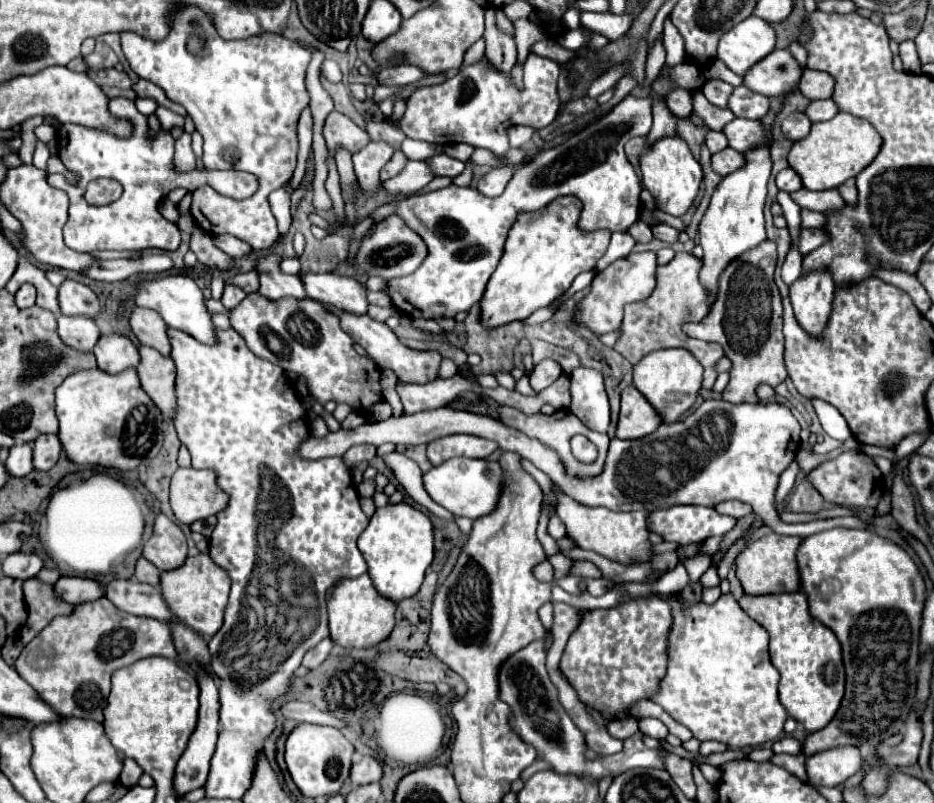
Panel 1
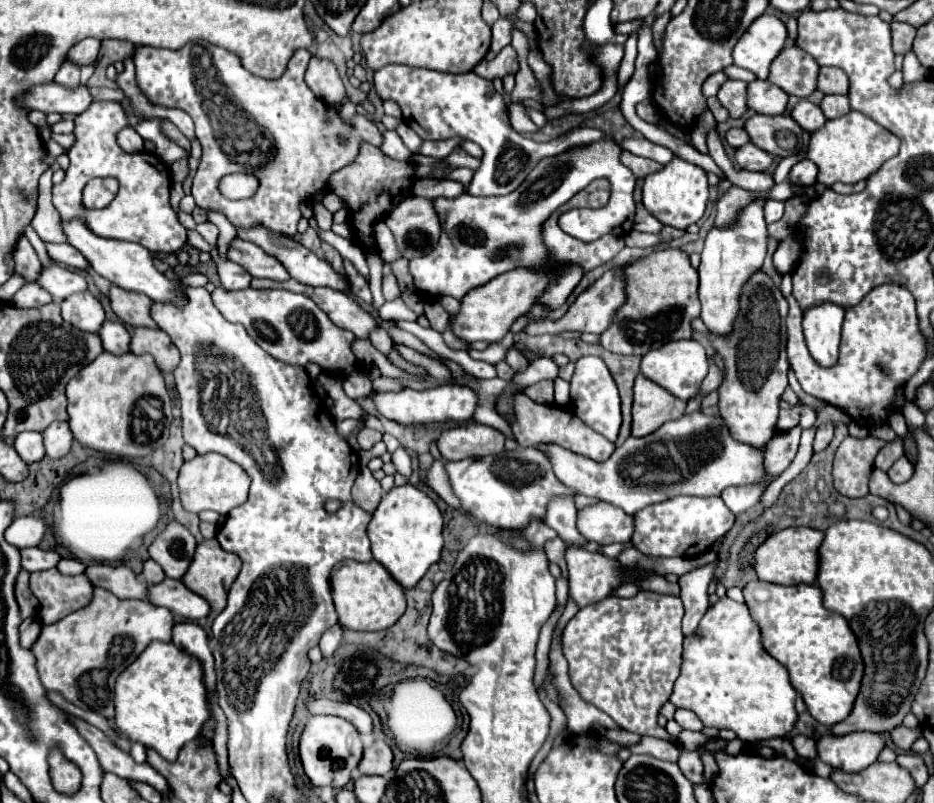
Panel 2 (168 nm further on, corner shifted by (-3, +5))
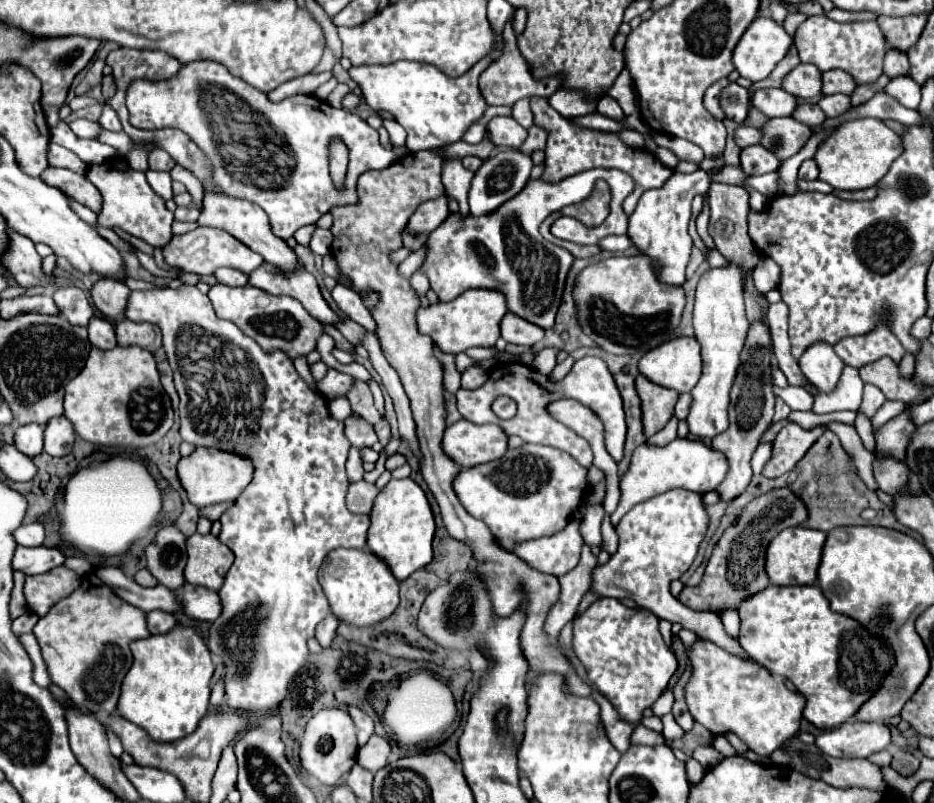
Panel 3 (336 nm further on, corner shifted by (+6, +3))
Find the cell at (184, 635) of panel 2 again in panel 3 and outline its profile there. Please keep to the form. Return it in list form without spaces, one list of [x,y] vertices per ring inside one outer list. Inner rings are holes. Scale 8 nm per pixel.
[[[149,611],[147,613],[147,627],[149,627],[151,635],[165,633],[165,631],[173,629],[175,625],[177,625],[177,619],[171,613],[165,613],[165,611]]]

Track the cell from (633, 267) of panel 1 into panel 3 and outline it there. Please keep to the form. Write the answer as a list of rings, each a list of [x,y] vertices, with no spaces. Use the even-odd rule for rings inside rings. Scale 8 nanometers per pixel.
[[[507,313],[505,319],[501,321],[501,337],[513,345],[533,347],[535,343],[539,343],[543,339],[543,333],[545,331],[541,327],[537,327],[525,319],[519,319],[513,313]]]

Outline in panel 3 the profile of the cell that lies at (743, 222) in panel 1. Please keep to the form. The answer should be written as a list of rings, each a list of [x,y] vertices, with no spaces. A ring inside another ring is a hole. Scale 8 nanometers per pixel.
[[[737,265],[725,269],[709,269],[699,285],[695,295],[695,313],[693,313],[695,339],[701,345],[703,355],[703,375],[691,391],[691,407],[687,415],[689,433],[699,439],[713,439],[729,427],[727,407],[733,379],[737,377],[737,367],[741,363],[741,347],[745,345],[745,331],[749,329],[749,319],[743,305],[743,273]]]

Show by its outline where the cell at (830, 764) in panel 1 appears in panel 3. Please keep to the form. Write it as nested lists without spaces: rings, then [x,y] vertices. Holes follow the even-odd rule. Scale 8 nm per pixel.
[[[847,721],[837,729],[821,733],[815,743],[831,757],[869,757],[871,753],[883,751],[891,745],[891,731],[885,723]]]

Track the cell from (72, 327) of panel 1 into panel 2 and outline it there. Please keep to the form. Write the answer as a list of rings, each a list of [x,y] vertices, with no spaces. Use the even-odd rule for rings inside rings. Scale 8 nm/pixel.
[[[88,291],[62,301],[62,319],[86,333],[98,333],[104,323],[104,309]]]

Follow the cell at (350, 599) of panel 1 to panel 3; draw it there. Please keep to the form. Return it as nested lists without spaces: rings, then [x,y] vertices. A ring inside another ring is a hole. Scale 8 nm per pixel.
[[[333,549],[321,567],[321,587],[337,619],[353,625],[375,625],[387,619],[399,605],[399,583],[383,559],[369,549]]]

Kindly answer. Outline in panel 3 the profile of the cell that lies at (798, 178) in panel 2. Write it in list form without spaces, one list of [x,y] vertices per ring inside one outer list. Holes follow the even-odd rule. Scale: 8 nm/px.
[[[807,159],[805,163],[801,163],[801,167],[799,167],[801,179],[817,179],[817,175],[819,175],[819,167],[813,159]]]

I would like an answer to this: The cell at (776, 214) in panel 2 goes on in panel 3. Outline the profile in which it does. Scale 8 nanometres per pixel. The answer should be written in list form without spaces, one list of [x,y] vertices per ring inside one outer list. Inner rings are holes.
[[[723,165],[719,169],[719,173],[715,173],[715,175],[709,175],[701,169],[697,169],[695,173],[689,173],[689,175],[675,171],[673,177],[665,183],[665,187],[649,189],[643,193],[643,197],[637,203],[637,209],[629,217],[627,235],[633,241],[633,245],[639,249],[639,253],[647,255],[651,259],[659,281],[663,281],[665,285],[683,285],[685,283],[685,269],[687,269],[691,249],[693,249],[693,241],[689,235],[689,221],[692,215],[691,199],[697,194],[708,193],[709,185],[713,181],[745,187],[749,191],[751,207],[755,211],[761,211],[767,207],[767,197],[763,193],[759,193],[757,189],[749,187],[745,183],[745,179],[747,179],[747,175],[743,173],[743,169],[739,165]]]

